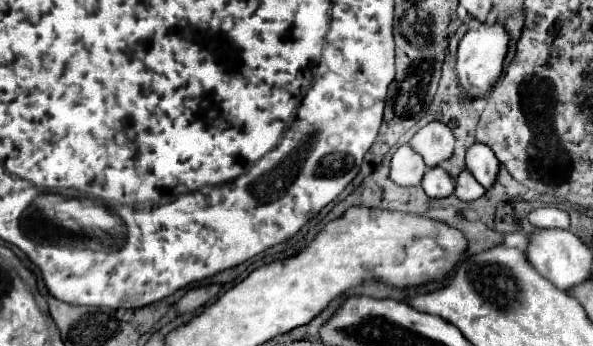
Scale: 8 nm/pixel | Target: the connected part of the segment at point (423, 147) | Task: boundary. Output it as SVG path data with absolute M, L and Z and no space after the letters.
M433 121L419 129L409 145L423 157L425 165L431 169L433 165L441 165L447 159L451 159L455 137L447 125Z

